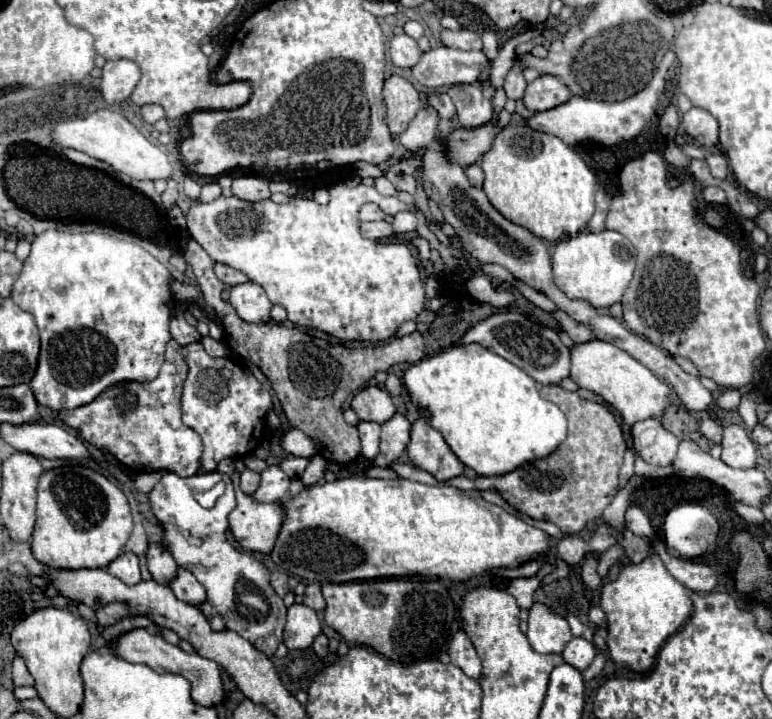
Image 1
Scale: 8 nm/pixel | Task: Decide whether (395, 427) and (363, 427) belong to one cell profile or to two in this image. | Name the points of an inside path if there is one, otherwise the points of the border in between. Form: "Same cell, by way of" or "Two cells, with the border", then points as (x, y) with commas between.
Two cells, with the border (372, 460), (376, 458), (379, 452), (381, 425)

